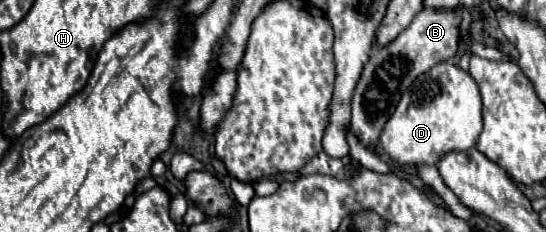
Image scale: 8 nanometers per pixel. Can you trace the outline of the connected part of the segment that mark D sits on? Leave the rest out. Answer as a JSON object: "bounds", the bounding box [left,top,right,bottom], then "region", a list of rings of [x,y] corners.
{"bounds":[379,62,481,166],"region":[[[441,62],[403,92],[395,112],[381,130],[379,146],[397,166],[437,164],[449,152],[471,150],[481,130],[481,94],[475,80],[461,68]]]}

